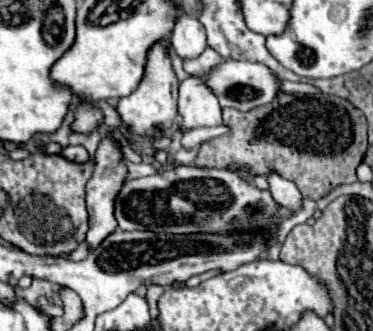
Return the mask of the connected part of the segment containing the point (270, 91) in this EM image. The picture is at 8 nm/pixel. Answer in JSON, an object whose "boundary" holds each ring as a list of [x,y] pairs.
{"boundary":[[[227,60],[219,64],[211,74],[207,74],[207,86],[217,94],[223,108],[229,106],[241,112],[249,112],[251,108],[269,104],[281,92],[281,80],[265,64],[235,62],[235,60]]]}

